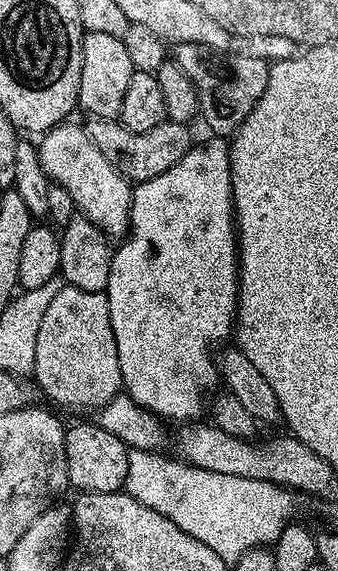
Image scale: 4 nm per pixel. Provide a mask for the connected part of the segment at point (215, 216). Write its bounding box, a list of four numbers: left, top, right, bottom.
[105,135,239,423]

